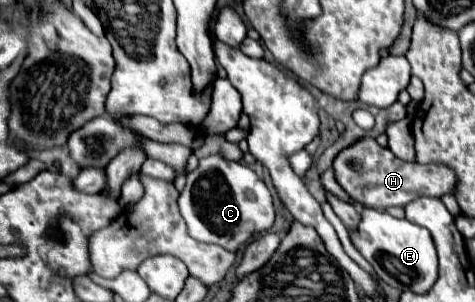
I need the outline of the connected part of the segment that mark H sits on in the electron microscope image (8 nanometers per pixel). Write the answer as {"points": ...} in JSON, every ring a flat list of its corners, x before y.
{"points":[[362,137,342,149,334,159,334,173,340,187,362,207,386,210,386,207,405,207,416,197,442,197,444,193,452,193,456,185,454,171,448,171,444,165,420,165,408,163,398,157,388,147,380,147,376,139]]}

